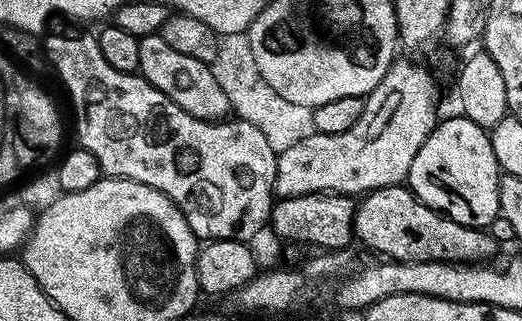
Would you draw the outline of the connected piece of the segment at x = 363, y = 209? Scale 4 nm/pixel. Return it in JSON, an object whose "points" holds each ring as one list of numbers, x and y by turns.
{"points":[[398,184,367,193,357,203,352,231,355,239,361,240,370,251,381,252,381,257,402,262,471,264,491,261,498,252,491,231,454,222,449,216,423,204,411,188]]}

